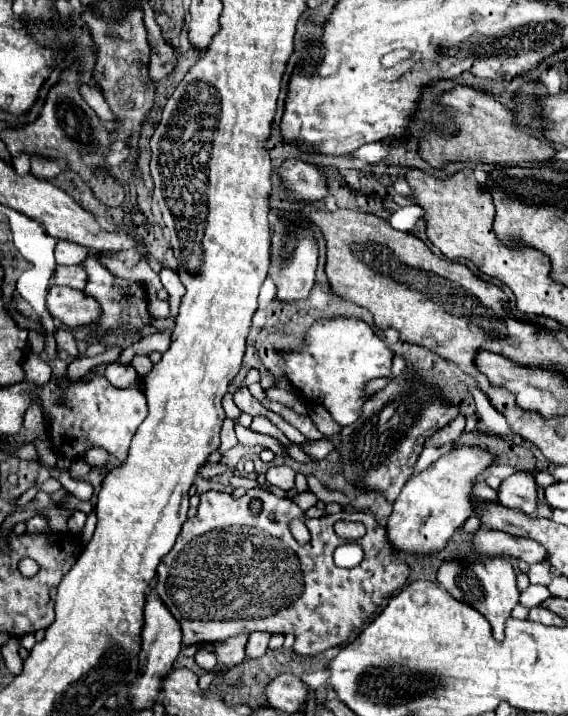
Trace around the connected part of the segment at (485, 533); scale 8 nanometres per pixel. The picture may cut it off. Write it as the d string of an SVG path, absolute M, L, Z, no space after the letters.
M477 530L473 538L473 548L479 554L487 556L505 556L505 558L519 558L525 560L527 564L537 564L545 562L549 558L547 550L531 540L531 538L521 538L521 536L511 536L507 532L499 530Z

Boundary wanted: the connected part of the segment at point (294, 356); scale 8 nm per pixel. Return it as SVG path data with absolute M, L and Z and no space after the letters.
M345 316L315 322L303 334L303 344L287 348L283 356L285 376L293 388L305 400L323 406L341 426L349 426L361 416L363 404L373 398L373 394L365 392L367 384L375 378L389 378L393 360L393 352L367 322Z

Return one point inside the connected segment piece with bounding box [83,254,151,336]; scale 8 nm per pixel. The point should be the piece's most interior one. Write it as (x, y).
(123, 302)

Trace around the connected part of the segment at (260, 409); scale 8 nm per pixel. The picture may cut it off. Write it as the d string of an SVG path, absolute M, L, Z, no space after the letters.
M239 388L239 390L233 394L233 400L235 400L235 404L239 406L239 410L241 410L241 412L247 412L249 416L259 416L259 414L269 416L269 414L271 414L271 410L267 410L265 406L261 406L261 404L251 396L251 392L249 392L247 388Z

